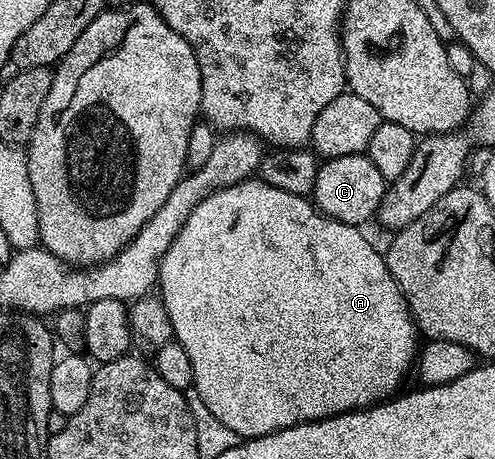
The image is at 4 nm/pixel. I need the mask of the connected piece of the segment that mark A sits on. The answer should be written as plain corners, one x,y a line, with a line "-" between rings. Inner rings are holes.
252,178
242,184
221,190
201,202
189,222
177,234
173,246
165,254
159,271
158,295
169,316
174,339
189,354
193,366
194,386
210,413
241,438
264,436
282,428
308,424
310,420
324,420
346,412
366,410
372,404
390,400
400,391
407,371
412,371
417,360
417,329
403,291
397,286
393,274
387,269
382,251
379,252
362,236
354,224
343,224
320,213
308,197
285,194
277,186
267,184
262,178

